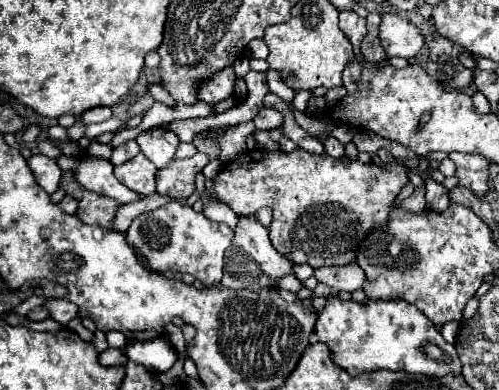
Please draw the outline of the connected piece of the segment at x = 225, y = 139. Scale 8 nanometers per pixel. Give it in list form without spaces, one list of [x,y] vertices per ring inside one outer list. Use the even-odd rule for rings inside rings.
[[[253,121],[249,123],[243,123],[243,125],[237,125],[237,127],[229,127],[227,131],[223,131],[219,135],[219,139],[215,143],[219,143],[219,149],[221,149],[221,155],[219,159],[223,163],[229,163],[233,157],[237,157],[239,153],[247,151],[247,137],[255,131],[255,125]]]

